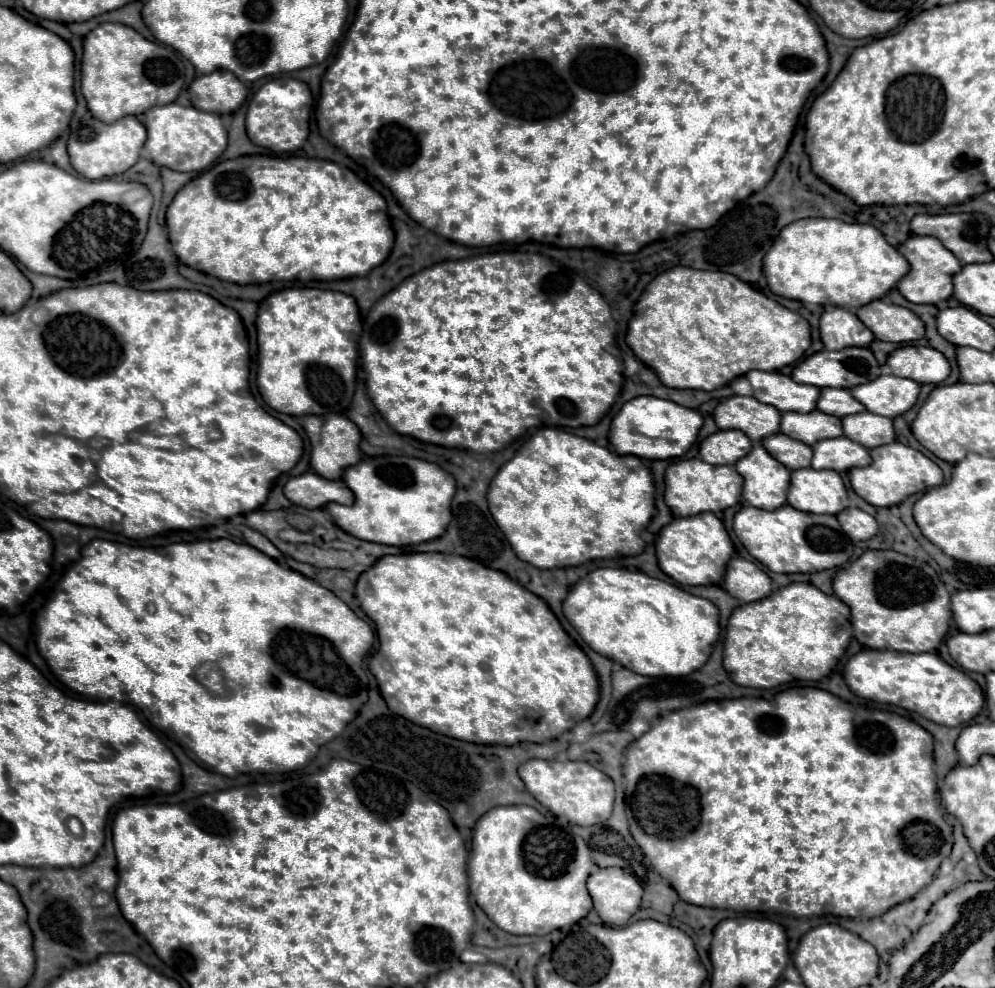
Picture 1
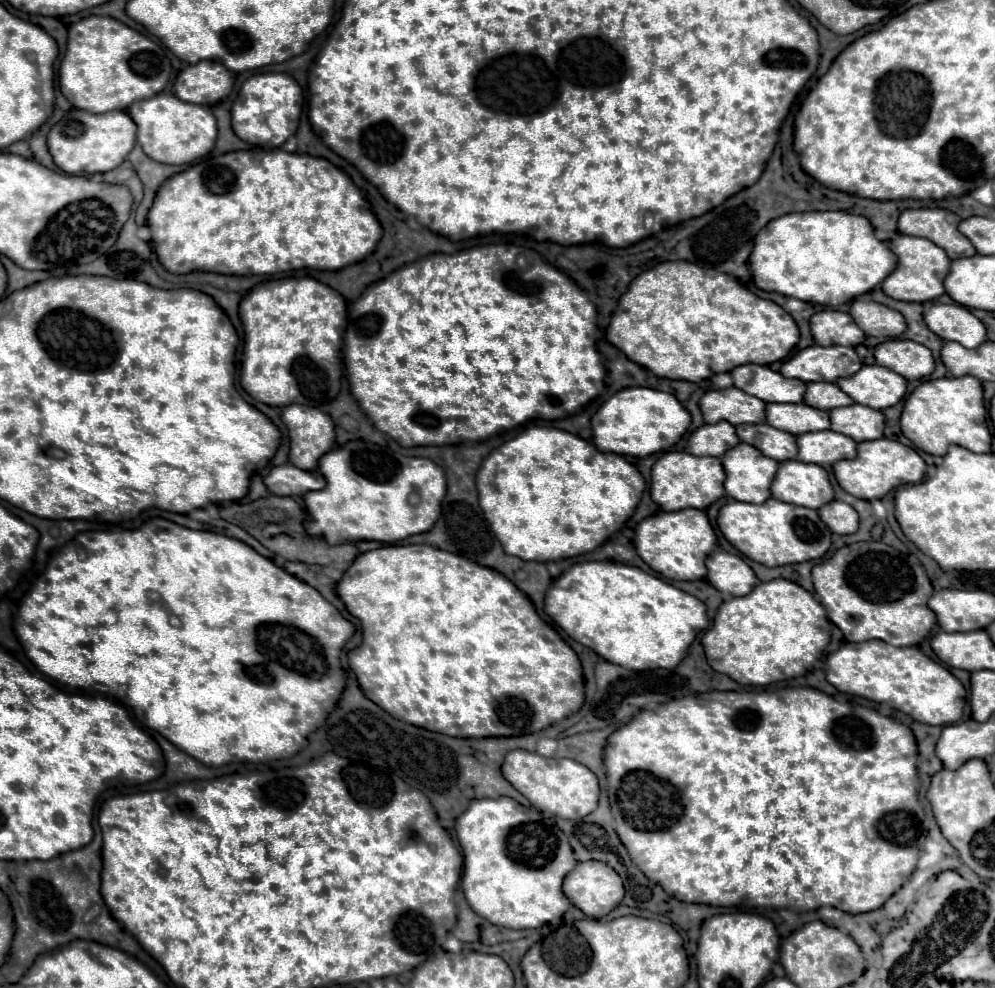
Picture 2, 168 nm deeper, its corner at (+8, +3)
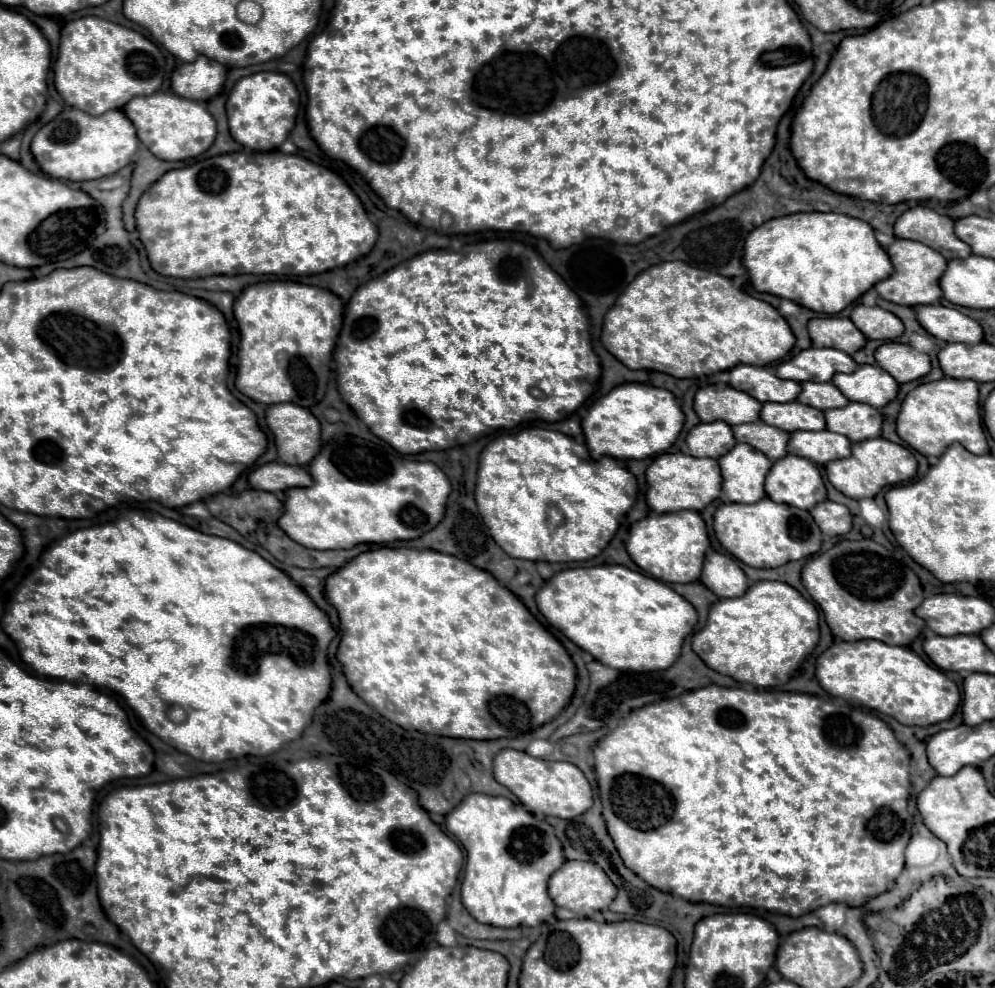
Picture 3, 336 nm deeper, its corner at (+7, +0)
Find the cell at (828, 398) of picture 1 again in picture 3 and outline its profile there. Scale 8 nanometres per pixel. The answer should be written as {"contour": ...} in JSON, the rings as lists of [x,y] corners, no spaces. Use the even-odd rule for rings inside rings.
{"contour":[[[801,383],[803,391],[799,393],[797,401],[821,411],[845,407],[849,399],[833,385],[833,383]]]}

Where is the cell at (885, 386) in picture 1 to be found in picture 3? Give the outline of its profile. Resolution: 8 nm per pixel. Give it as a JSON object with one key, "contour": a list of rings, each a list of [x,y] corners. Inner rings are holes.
{"contour":[[[861,365],[849,375],[837,373],[837,377],[833,377],[833,385],[837,385],[837,389],[841,389],[849,401],[879,409],[891,403],[899,393],[899,383],[877,365]]]}

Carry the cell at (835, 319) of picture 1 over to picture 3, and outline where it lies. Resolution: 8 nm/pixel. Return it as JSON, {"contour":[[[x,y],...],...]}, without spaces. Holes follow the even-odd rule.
{"contour":[[[815,317],[809,321],[813,347],[841,349],[849,355],[859,351],[867,339],[847,317]]]}

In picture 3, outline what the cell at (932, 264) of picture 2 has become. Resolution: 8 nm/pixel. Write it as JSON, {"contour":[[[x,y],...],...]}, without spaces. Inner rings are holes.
{"contour":[[[895,239],[895,243],[887,249],[893,269],[895,273],[891,277],[887,277],[885,281],[879,281],[875,285],[877,293],[887,299],[893,301],[897,305],[929,305],[929,303],[937,303],[943,295],[941,287],[939,287],[939,279],[947,267],[947,259],[937,253],[935,249],[919,243],[919,241],[909,241],[909,239]]]}

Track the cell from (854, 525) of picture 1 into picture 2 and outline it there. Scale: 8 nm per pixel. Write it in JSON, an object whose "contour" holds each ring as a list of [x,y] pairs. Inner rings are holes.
{"contour":[[[832,500],[818,510],[822,522],[836,534],[852,534],[858,530],[858,512],[840,500]]]}

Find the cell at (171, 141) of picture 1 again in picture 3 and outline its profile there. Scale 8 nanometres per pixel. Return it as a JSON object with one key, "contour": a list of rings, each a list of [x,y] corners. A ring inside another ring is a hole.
{"contour":[[[153,93],[149,97],[135,97],[125,105],[125,115],[133,121],[139,141],[163,161],[183,161],[205,153],[217,135],[215,119],[197,101],[177,97],[175,93]]]}

